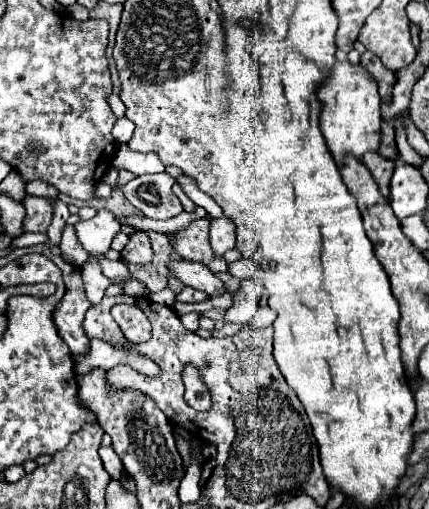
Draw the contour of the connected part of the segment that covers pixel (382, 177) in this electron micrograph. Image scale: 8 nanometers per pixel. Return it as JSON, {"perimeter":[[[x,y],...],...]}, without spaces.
{"perimeter":[[[366,152],[366,156],[362,156],[362,162],[366,164],[366,168],[370,170],[372,178],[376,180],[382,196],[388,198],[388,192],[390,192],[390,178],[392,178],[392,172],[394,172],[394,160],[386,160],[382,158],[378,152]]]}

